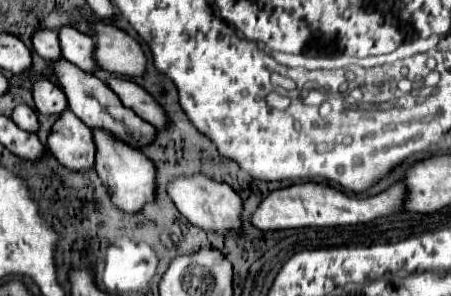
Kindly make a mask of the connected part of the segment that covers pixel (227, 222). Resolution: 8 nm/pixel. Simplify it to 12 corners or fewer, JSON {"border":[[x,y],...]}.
{"border":[[205,174],[167,194],[197,228],[241,234],[241,196]]}

